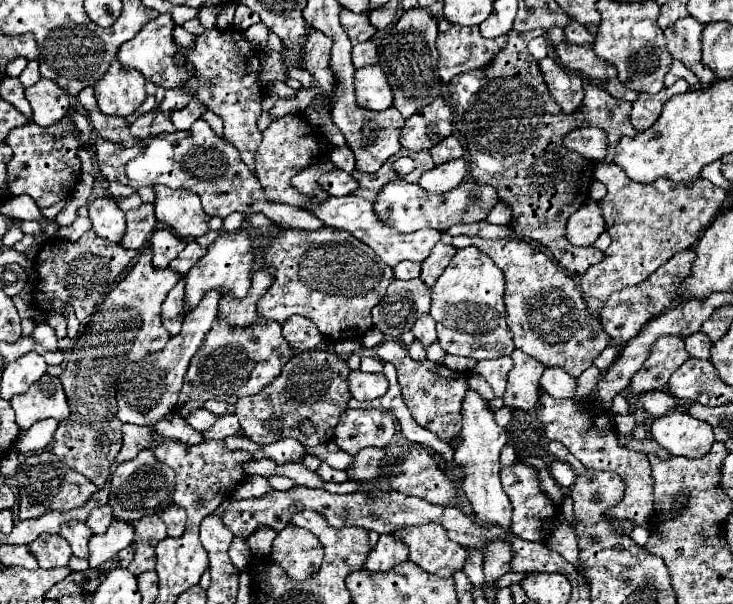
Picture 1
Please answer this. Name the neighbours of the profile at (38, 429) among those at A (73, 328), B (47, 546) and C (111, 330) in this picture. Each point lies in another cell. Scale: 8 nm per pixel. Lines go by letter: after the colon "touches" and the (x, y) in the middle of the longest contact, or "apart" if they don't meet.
A: apart
B: apart
C: touches (54, 434)

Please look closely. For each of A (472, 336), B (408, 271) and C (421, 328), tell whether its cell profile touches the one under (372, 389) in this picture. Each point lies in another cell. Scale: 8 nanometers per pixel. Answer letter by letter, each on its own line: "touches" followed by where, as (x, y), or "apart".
A: apart
B: apart
C: apart

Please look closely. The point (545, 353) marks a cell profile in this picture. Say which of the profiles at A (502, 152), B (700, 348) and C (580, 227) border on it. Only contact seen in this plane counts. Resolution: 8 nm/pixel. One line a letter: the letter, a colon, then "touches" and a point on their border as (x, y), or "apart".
A: touches (561, 267)
B: apart
C: apart

